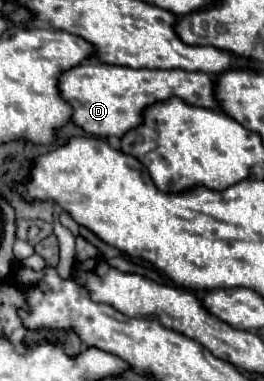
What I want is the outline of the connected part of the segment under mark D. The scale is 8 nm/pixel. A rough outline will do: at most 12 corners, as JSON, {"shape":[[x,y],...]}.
{"shape":[[77,64],[59,74],[71,120],[121,138],[171,96],[217,108],[205,72]]}

